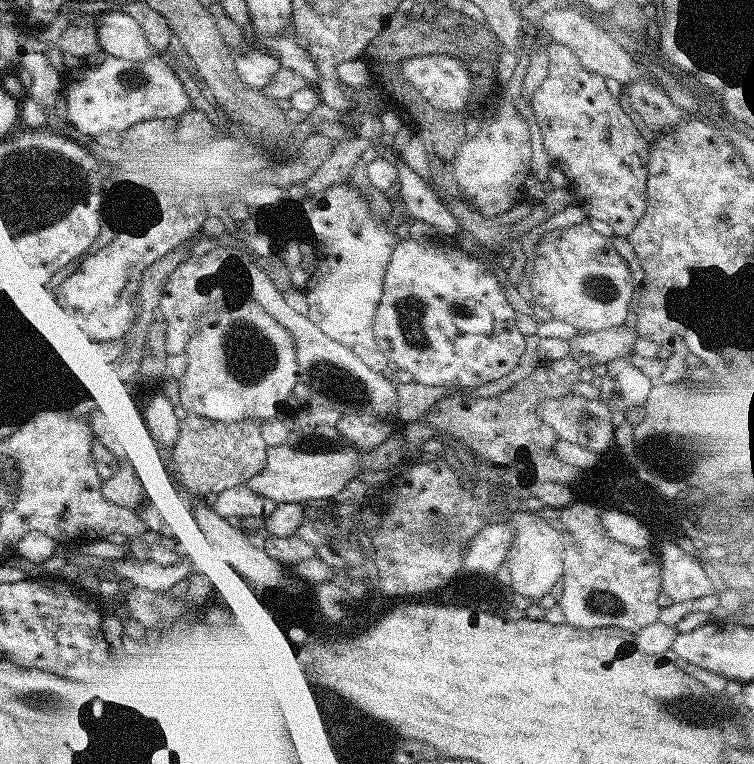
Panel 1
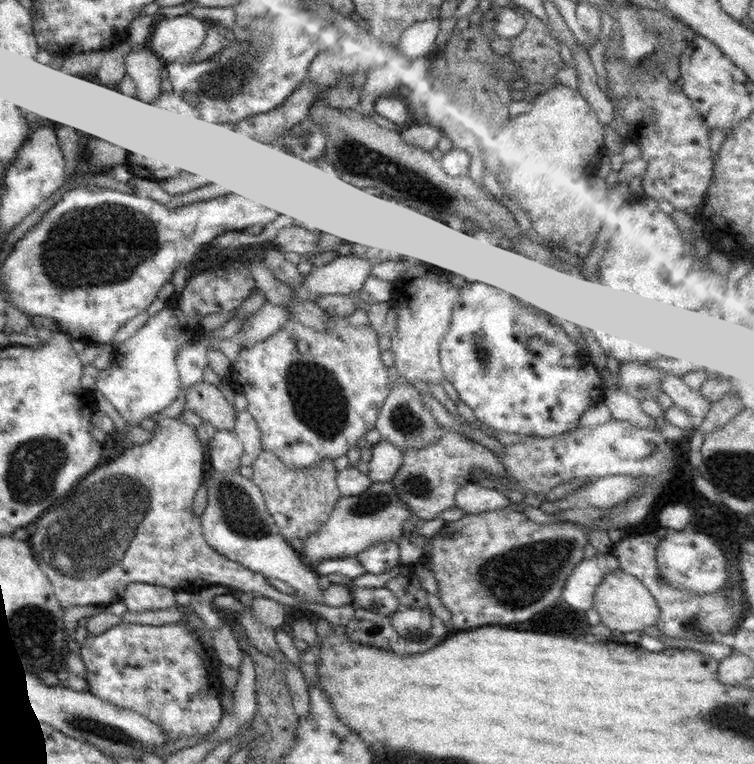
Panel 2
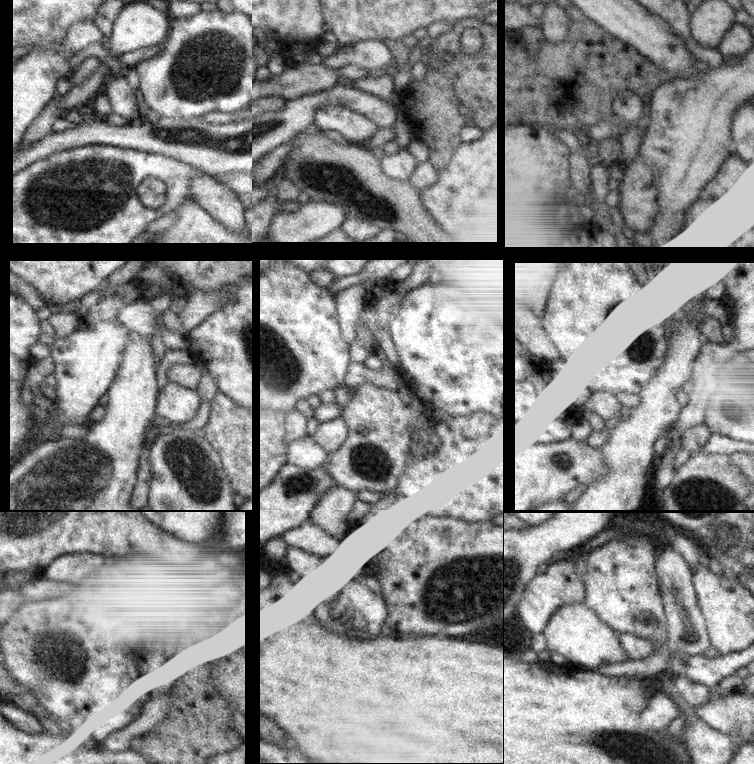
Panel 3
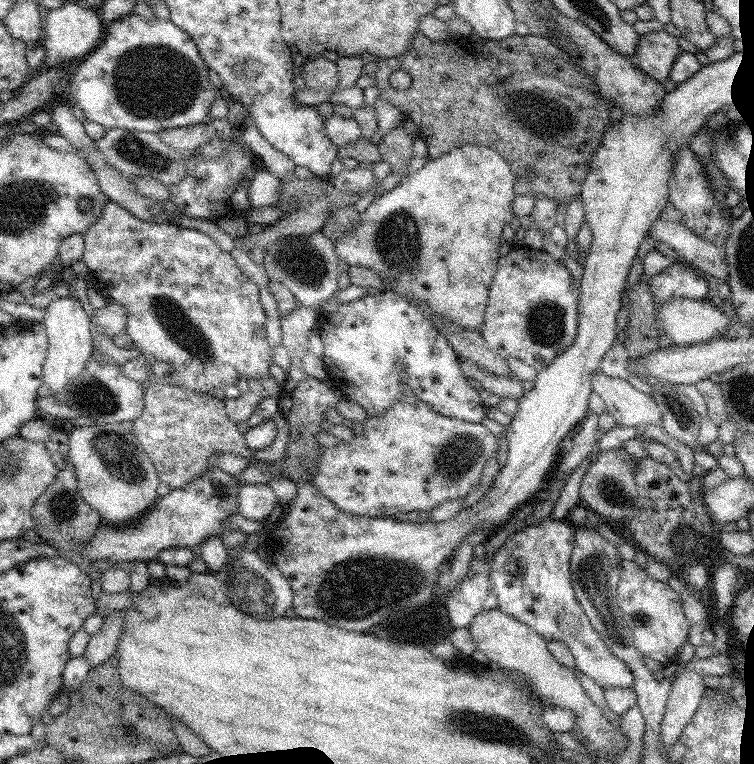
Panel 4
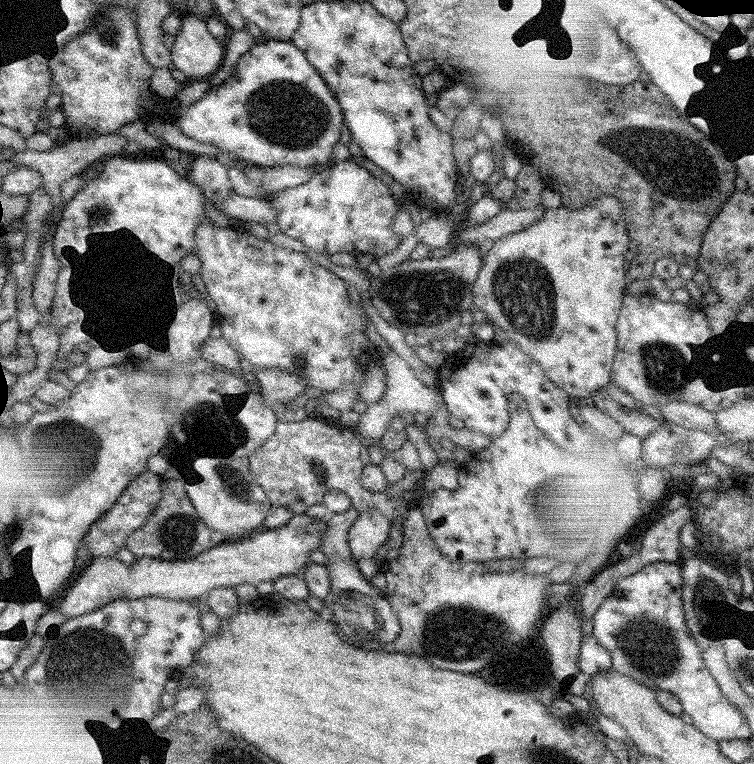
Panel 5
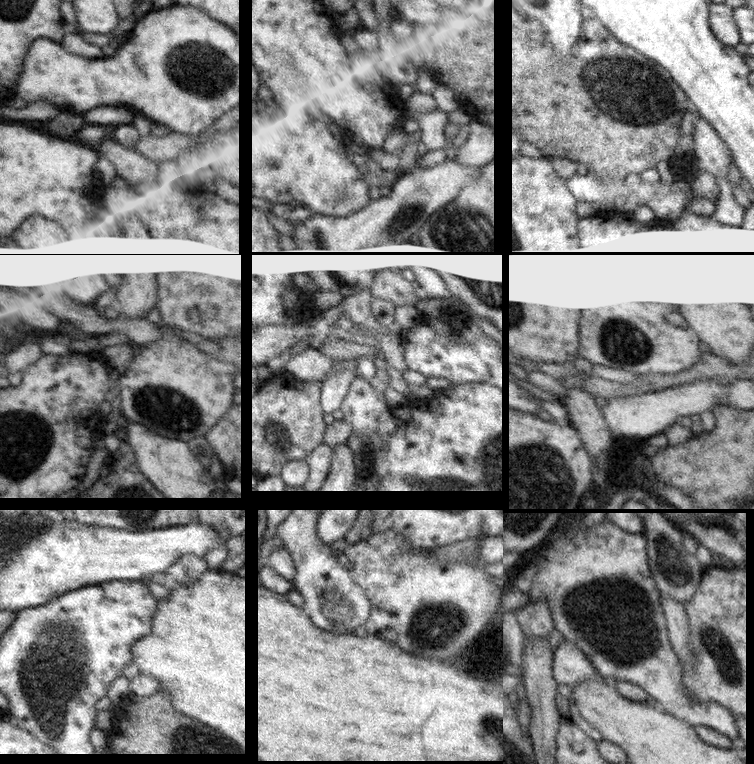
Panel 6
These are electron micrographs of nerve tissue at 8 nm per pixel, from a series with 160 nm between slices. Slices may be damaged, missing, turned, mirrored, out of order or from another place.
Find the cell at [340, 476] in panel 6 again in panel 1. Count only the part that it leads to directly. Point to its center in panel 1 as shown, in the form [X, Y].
[282, 522]

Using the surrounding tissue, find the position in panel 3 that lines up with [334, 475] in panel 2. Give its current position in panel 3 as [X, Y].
[287, 441]

